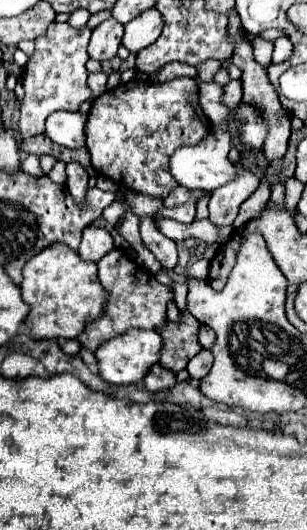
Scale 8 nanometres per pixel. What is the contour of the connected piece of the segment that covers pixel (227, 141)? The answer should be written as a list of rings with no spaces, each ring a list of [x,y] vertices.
[[[213,126],[211,132],[205,136],[205,140],[201,140],[195,146],[183,146],[173,154],[169,164],[171,174],[181,186],[193,188],[193,190],[195,188],[215,190],[219,186],[225,186],[237,176],[237,164],[229,160],[229,148],[231,148],[231,138],[225,126]]]

